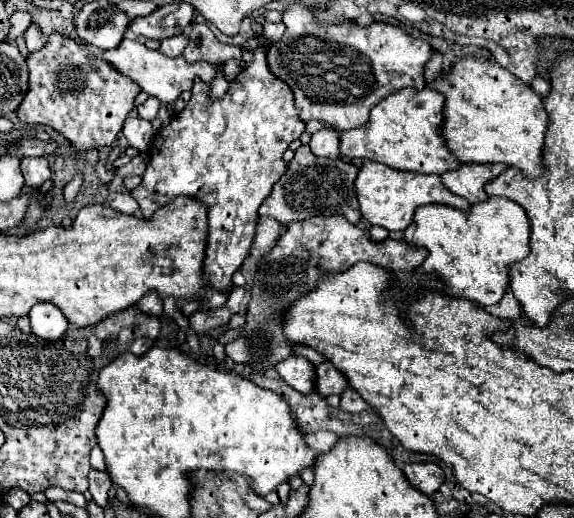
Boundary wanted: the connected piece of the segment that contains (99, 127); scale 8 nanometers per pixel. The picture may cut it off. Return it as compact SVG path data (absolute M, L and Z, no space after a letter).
M50 34L46 46L28 56L28 70L30 90L16 112L18 118L24 124L50 126L76 150L110 146L134 110L134 98L140 92L138 86L122 78L118 70L110 70L106 62L98 62L98 56L94 56L88 46L60 34Z

